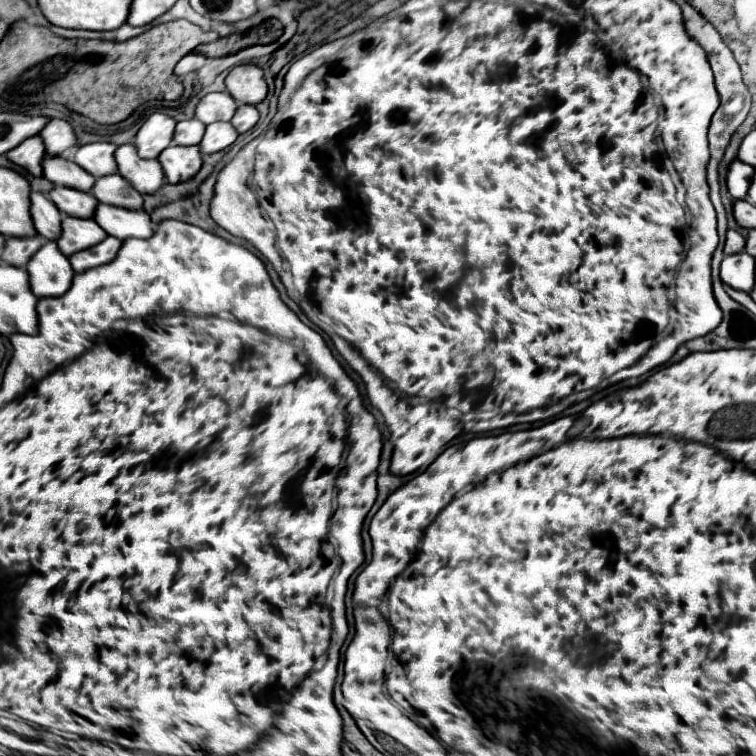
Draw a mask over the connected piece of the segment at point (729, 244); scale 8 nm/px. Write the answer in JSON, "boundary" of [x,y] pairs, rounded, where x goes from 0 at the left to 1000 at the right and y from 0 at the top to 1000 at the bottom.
{"boundary":[[[963,303],[960,308],[960,327],[958,327],[958,335],[960,337],[968,337],[968,335],[979,335],[984,332],[984,313],[968,303]]]}

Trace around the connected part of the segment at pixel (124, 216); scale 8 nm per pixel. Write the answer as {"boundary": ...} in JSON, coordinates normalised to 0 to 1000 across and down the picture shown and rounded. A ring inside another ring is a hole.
{"boundary":[[[130,269],[127,282],[124,282],[127,295],[148,313],[156,316],[196,316],[204,308],[204,298],[198,292],[198,284],[185,276],[185,279],[164,279],[161,274],[148,274],[140,269]]]}

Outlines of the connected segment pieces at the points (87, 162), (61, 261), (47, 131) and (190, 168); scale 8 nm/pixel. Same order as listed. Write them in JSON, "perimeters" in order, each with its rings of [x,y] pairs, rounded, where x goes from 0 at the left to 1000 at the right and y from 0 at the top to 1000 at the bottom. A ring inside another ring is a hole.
{"perimeters":[[[[116,189],[101,197],[98,213],[122,234],[130,237],[143,229],[153,229],[151,200],[153,200],[151,189]]],[[[63,319],[34,351],[40,361],[40,377],[48,393],[77,393],[90,385],[98,356],[93,343],[74,327],[71,319]]],[[[66,157],[53,173],[63,205],[82,205],[85,200],[101,194],[98,171],[85,157]]],[[[254,192],[254,194],[220,194],[209,205],[209,213],[217,224],[217,231],[220,231],[222,242],[249,239],[267,221],[267,205],[265,205],[262,192]]]]}

